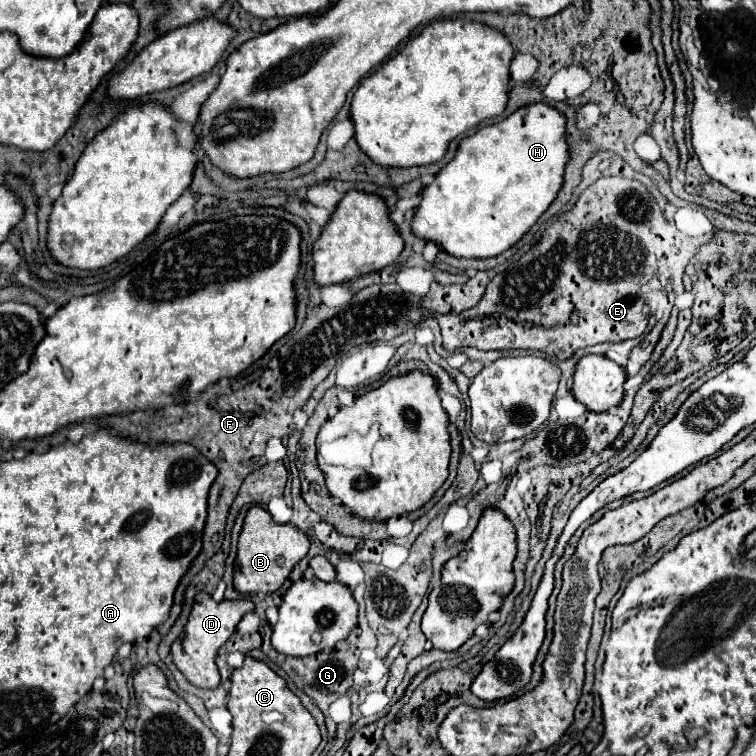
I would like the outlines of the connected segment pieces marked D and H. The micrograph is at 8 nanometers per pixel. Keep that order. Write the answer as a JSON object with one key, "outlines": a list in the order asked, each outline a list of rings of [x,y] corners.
{"outlines":[[[[200,592],[194,598],[194,608],[184,628],[184,636],[172,644],[172,658],[178,670],[198,688],[218,688],[220,686],[220,672],[216,666],[216,654],[220,646],[236,632],[238,622],[244,614],[254,612],[254,604],[250,600],[222,600],[216,602],[210,594]]],[[[528,104],[518,108],[506,120],[486,126],[476,134],[464,138],[450,164],[446,164],[436,180],[422,190],[422,202],[416,208],[412,230],[418,238],[434,240],[452,256],[460,258],[492,258],[514,246],[556,200],[564,170],[570,160],[566,142],[566,116],[544,104]]]]}

